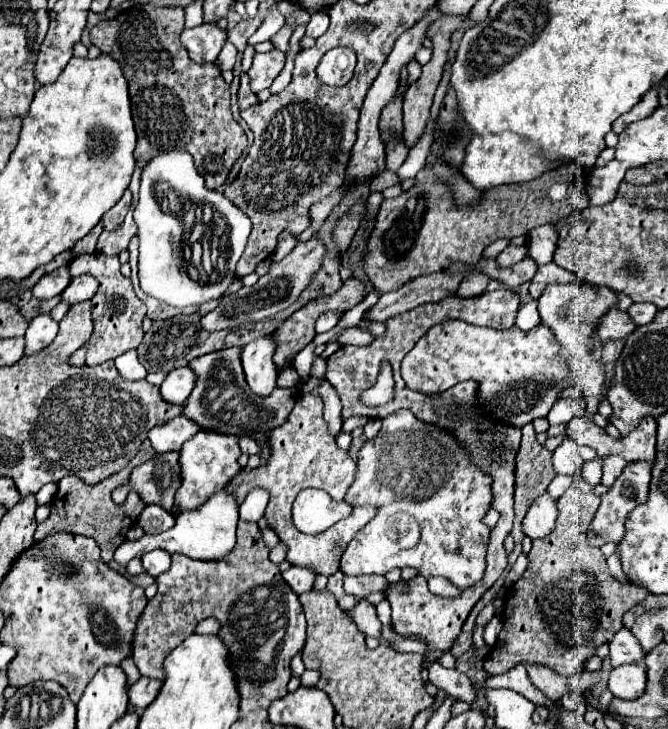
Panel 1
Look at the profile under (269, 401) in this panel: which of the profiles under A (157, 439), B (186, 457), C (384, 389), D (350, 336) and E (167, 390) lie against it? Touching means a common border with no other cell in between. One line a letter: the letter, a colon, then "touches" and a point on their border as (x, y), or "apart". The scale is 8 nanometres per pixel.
A: touches (190, 420)
B: touches (218, 433)
C: apart
D: apart
E: touches (193, 384)

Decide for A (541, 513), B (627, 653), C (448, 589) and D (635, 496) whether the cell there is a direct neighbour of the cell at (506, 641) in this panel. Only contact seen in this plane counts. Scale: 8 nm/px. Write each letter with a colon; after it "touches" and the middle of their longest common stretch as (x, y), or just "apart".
A: touches (554, 524)
B: touches (615, 633)
C: apart
D: touches (589, 525)

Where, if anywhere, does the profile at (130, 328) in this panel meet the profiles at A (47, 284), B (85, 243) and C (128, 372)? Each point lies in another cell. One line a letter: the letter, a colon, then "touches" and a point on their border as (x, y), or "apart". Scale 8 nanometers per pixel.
A: touches (68, 272)
B: touches (84, 253)
C: touches (123, 353)

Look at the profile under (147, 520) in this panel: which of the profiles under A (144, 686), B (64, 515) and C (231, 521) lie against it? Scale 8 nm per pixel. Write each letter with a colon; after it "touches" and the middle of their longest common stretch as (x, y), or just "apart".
A: apart
B: touches (140, 513)
C: touches (163, 531)

